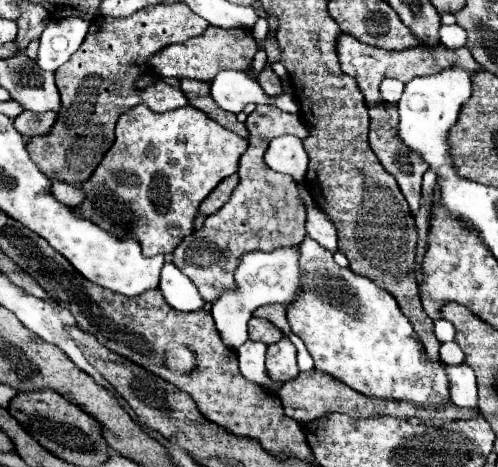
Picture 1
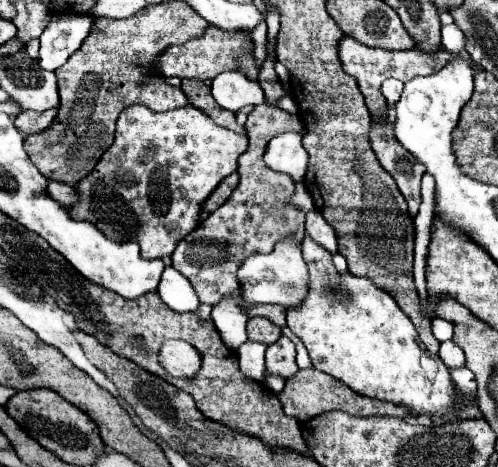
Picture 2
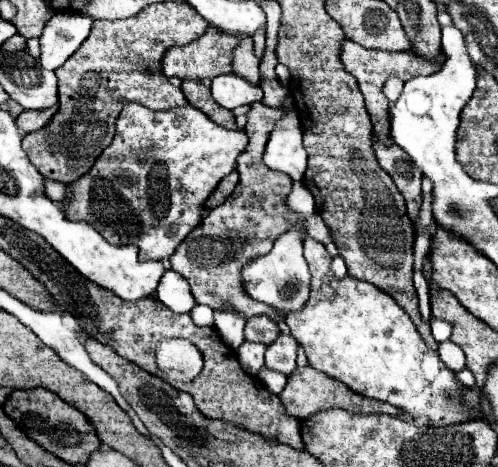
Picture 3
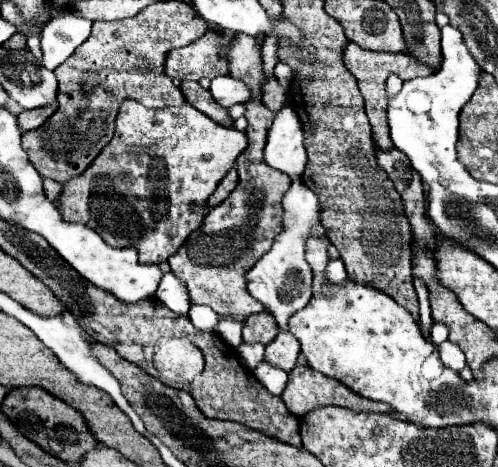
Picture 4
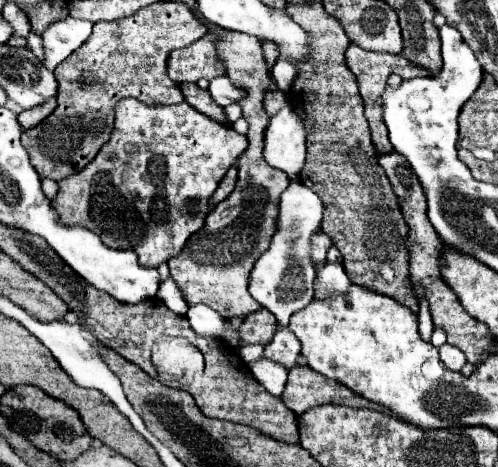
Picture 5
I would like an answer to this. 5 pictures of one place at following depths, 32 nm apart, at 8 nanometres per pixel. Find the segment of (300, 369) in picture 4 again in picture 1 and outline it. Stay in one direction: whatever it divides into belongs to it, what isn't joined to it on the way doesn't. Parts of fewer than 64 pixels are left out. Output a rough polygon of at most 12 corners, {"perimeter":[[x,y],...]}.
{"perimeter":[[320,372],[278,390],[284,414],[308,424],[330,412],[352,418],[458,420],[480,414],[448,402],[416,408],[358,394]]}

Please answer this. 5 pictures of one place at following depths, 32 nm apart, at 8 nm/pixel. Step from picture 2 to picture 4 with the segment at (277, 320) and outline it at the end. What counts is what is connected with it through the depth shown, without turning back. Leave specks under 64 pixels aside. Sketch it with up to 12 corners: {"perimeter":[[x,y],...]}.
{"perimeter":[[246,104],[238,186],[170,270],[194,304],[266,312],[244,274],[282,232],[290,178],[262,160],[276,118]]}

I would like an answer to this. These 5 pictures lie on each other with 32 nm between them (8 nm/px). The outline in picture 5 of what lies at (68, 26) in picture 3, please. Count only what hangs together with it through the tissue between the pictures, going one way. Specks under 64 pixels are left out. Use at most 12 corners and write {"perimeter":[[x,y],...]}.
{"perimeter":[[70,14],[42,32],[54,70],[90,38],[93,23]]}

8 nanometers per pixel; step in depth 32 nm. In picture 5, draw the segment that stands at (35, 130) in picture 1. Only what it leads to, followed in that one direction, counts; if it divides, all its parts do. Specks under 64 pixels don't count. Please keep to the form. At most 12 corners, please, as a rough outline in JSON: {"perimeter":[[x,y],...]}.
{"perimeter":[[56,98],[24,110],[18,116],[22,130],[38,126],[56,108]]}

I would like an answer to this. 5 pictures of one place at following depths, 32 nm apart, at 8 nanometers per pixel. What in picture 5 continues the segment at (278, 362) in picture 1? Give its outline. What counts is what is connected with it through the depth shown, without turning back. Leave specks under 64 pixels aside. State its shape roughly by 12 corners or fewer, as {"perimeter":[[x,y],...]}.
{"perimeter":[[278,328],[266,346],[266,358],[296,366],[300,342],[288,328]]}

